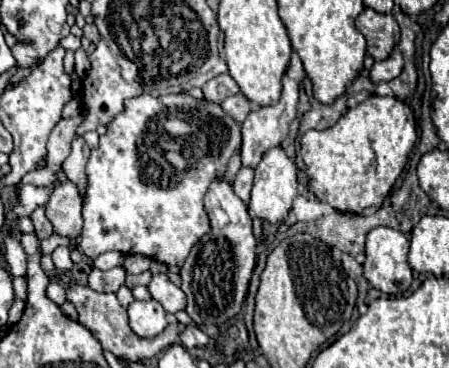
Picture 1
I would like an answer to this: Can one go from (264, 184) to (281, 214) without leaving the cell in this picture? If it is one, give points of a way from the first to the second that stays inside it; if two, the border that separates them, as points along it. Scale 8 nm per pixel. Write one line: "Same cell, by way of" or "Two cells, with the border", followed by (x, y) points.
Same cell, by way of (273, 198)

